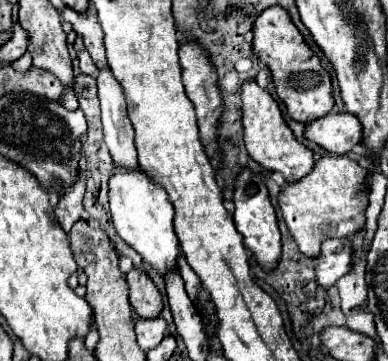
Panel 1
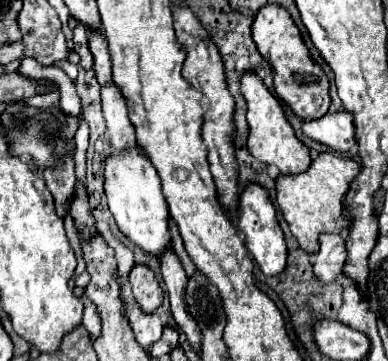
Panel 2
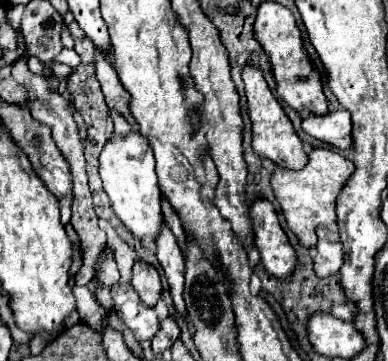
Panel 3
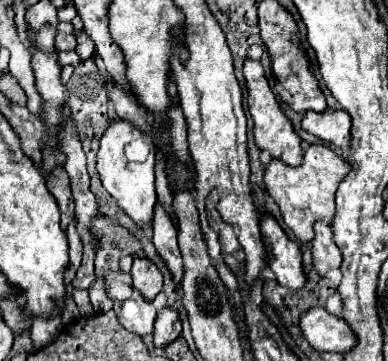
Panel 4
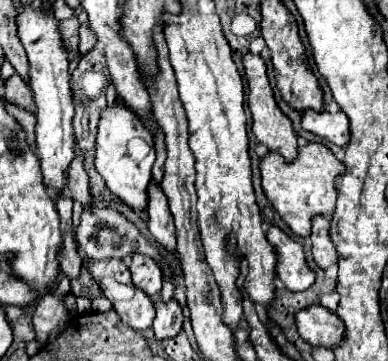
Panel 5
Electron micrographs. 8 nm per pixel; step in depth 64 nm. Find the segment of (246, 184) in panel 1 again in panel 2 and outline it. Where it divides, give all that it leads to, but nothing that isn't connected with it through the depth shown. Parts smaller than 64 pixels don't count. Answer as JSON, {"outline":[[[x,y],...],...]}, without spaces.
{"outline":[[[248,182],[246,186],[242,186],[238,202],[240,204],[238,204],[236,228],[240,230],[240,234],[244,234],[244,244],[246,244],[248,252],[254,256],[256,264],[260,266],[260,270],[266,276],[282,272],[284,264],[286,264],[286,244],[284,244],[284,234],[276,220],[276,208],[272,206],[272,202],[268,198],[266,188],[260,186],[258,182]]]}

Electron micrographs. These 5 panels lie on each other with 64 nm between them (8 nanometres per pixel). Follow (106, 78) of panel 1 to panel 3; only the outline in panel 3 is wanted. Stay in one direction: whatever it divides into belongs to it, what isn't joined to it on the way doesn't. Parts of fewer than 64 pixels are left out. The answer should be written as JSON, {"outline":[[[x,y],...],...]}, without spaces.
{"outline":[[[108,110],[110,112],[110,116],[112,116],[112,122],[114,122],[114,134],[118,134],[118,136],[126,136],[126,134],[130,134],[132,132],[132,126],[128,124],[128,120],[118,112],[118,110]]]}

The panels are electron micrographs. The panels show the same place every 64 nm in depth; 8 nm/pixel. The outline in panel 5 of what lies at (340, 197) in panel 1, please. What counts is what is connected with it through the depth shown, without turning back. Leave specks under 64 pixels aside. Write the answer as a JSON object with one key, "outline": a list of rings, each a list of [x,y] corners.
{"outline":[[[310,142],[308,146],[298,150],[298,160],[286,162],[280,154],[268,152],[260,164],[262,170],[262,188],[272,206],[278,210],[286,226],[300,238],[308,238],[312,234],[312,218],[314,216],[332,216],[336,204],[336,188],[334,182],[340,174],[344,174],[344,164],[318,142]]]}

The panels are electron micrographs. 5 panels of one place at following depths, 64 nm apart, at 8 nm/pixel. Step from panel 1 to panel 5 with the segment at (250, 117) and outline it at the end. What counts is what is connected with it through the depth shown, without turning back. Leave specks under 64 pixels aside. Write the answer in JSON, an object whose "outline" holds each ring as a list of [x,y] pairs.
{"outline":[[[246,54],[244,56],[244,72],[246,72],[246,80],[248,80],[248,88],[250,88],[250,94],[248,94],[248,108],[252,112],[252,132],[256,136],[256,140],[260,144],[264,144],[270,152],[278,152],[280,156],[284,156],[286,162],[290,160],[296,160],[298,156],[298,136],[292,128],[292,122],[288,116],[282,114],[282,110],[278,108],[276,100],[274,100],[274,92],[268,84],[268,76],[266,76],[266,66],[264,66],[264,60],[260,56],[254,56],[254,54]]]}

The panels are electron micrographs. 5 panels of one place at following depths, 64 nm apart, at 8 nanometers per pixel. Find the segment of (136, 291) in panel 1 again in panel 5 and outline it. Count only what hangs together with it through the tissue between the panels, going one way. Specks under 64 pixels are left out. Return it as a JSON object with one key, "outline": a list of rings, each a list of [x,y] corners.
{"outline":[[[142,254],[132,256],[130,272],[132,272],[134,286],[146,292],[150,298],[162,290],[162,280],[164,280],[162,270],[156,264],[156,260],[152,260],[150,256],[142,256]]]}

